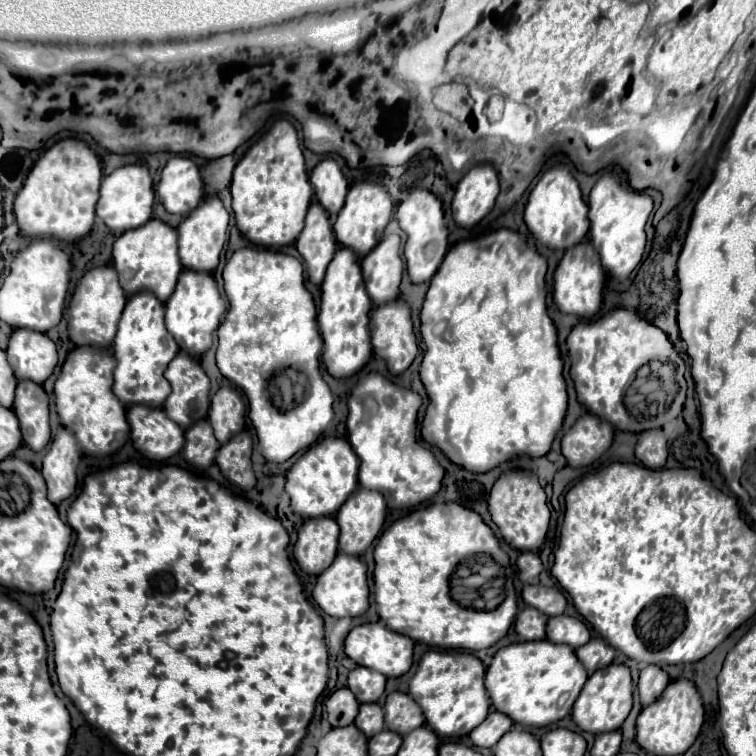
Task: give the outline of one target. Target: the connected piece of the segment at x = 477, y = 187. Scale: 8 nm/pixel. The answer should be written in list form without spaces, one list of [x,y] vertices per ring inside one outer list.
[[[489,163],[473,167],[457,185],[453,197],[453,219],[465,227],[475,227],[495,207],[499,179]]]

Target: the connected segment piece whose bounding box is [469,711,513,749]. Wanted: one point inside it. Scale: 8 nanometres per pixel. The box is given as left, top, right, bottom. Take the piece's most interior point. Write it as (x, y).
(496, 725)

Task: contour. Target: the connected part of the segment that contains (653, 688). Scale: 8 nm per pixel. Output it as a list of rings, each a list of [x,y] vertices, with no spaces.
[[[657,665],[645,667],[639,675],[639,697],[641,697],[643,707],[657,701],[667,685],[669,685],[669,677],[661,667]]]

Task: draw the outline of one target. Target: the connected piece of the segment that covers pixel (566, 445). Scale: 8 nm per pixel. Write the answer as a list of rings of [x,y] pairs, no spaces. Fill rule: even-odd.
[[[583,415],[563,437],[561,451],[573,469],[593,465],[613,443],[613,427],[597,415]]]

